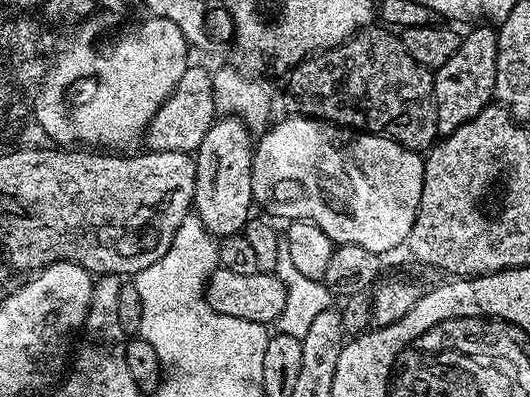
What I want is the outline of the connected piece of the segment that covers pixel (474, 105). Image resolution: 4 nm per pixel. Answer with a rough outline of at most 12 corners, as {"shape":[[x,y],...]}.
{"shape":[[480,26],[434,74],[437,135],[483,112],[498,34]]}

